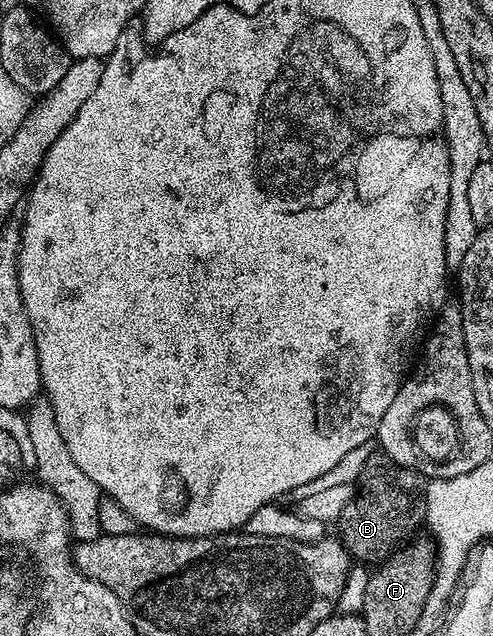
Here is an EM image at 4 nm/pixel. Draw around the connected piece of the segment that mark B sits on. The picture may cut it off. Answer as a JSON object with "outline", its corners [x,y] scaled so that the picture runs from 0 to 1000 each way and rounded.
{"outline":[[[757,717],[734,736],[728,756],[720,759],[716,785],[702,794],[686,816],[686,829],[690,827],[686,849],[704,862],[708,879],[730,887],[748,887],[746,884],[769,887],[781,884],[805,862],[822,857],[846,838],[842,833],[850,827],[854,832],[862,825],[862,805],[860,764],[836,736],[811,733],[779,717]]]}

